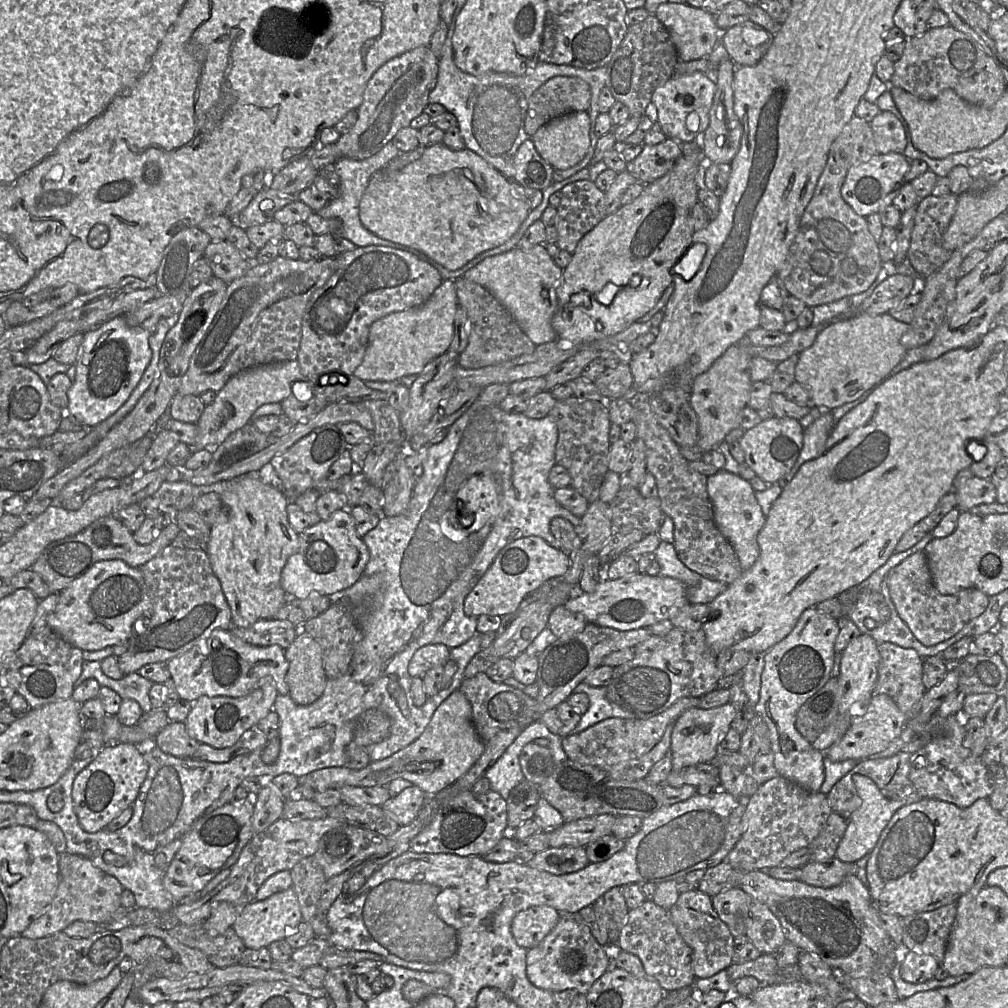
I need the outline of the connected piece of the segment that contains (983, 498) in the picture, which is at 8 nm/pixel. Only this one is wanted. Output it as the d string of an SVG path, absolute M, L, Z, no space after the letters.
M973 475L958 489L952 490L957 496L957 507L961 511L969 511L980 504L994 503L997 490L990 479Z

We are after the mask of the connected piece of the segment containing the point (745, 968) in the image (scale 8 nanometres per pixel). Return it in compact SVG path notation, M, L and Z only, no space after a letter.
M762 954L754 960L731 964L726 971L733 983L745 976L755 977L761 985L790 983L802 979L797 964L780 968L775 954Z

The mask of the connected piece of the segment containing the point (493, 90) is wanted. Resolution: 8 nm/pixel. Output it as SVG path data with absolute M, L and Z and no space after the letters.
M456 13L452 26L448 26L442 54L438 59L437 83L428 96L428 103L439 103L454 114L465 148L479 155L509 180L513 180L517 150L525 140L531 139L525 131L524 122L532 94L555 76L574 76L589 84L591 99L598 99L600 96L598 93L606 86L606 80L603 75L577 76L576 73L585 71L577 70L578 67L575 66L540 61L533 70L521 76L496 72L473 76L462 72L454 63L452 46L458 15L459 13Z

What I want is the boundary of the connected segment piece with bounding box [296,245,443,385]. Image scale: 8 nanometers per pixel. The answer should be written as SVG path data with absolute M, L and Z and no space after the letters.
M356 247L338 254L335 259L336 271L312 294L302 318L302 337L296 360L306 381L312 385L329 372L352 376L364 358L371 325L390 313L422 305L443 281L431 264L392 247Z

